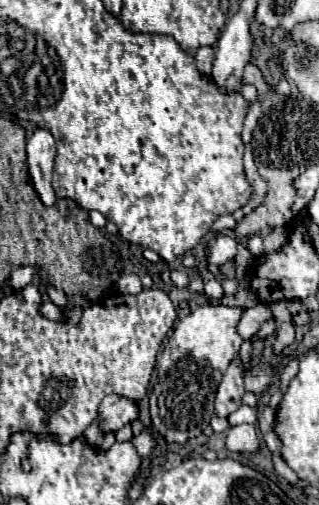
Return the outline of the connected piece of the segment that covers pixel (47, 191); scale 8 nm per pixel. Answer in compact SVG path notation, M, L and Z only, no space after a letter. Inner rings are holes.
M37 129L27 141L27 163L33 185L45 205L55 203L55 193L51 187L53 163L55 163L55 139L49 129Z

